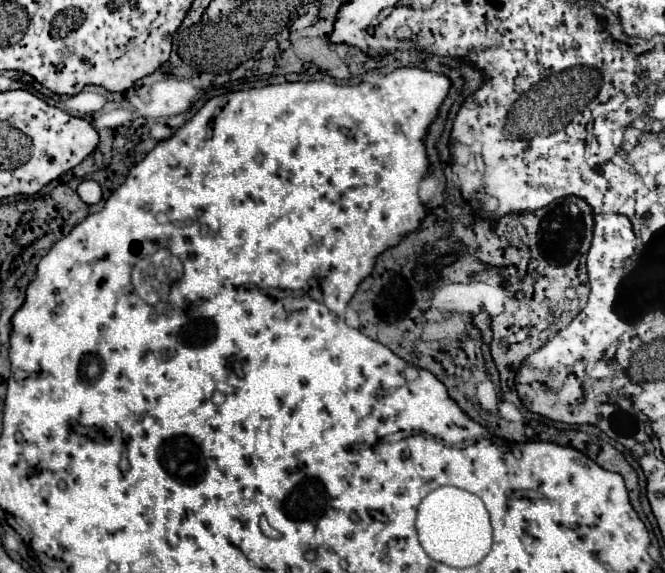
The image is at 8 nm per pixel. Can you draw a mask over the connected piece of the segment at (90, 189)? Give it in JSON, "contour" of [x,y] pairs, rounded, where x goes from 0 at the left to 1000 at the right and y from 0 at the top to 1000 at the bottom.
{"contour":[[[123,314],[114,335],[117,335],[120,349],[129,356],[147,356],[153,346],[153,332],[141,314]]]}

